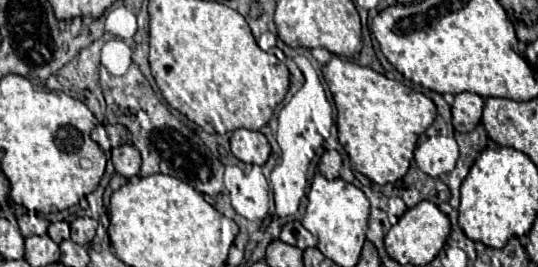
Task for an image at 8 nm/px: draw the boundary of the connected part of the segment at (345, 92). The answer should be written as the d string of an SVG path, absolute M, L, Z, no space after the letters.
M332 56L322 74L336 104L338 140L350 156L352 168L376 184L400 180L410 168L420 134L436 118L434 102L422 92L340 56Z

